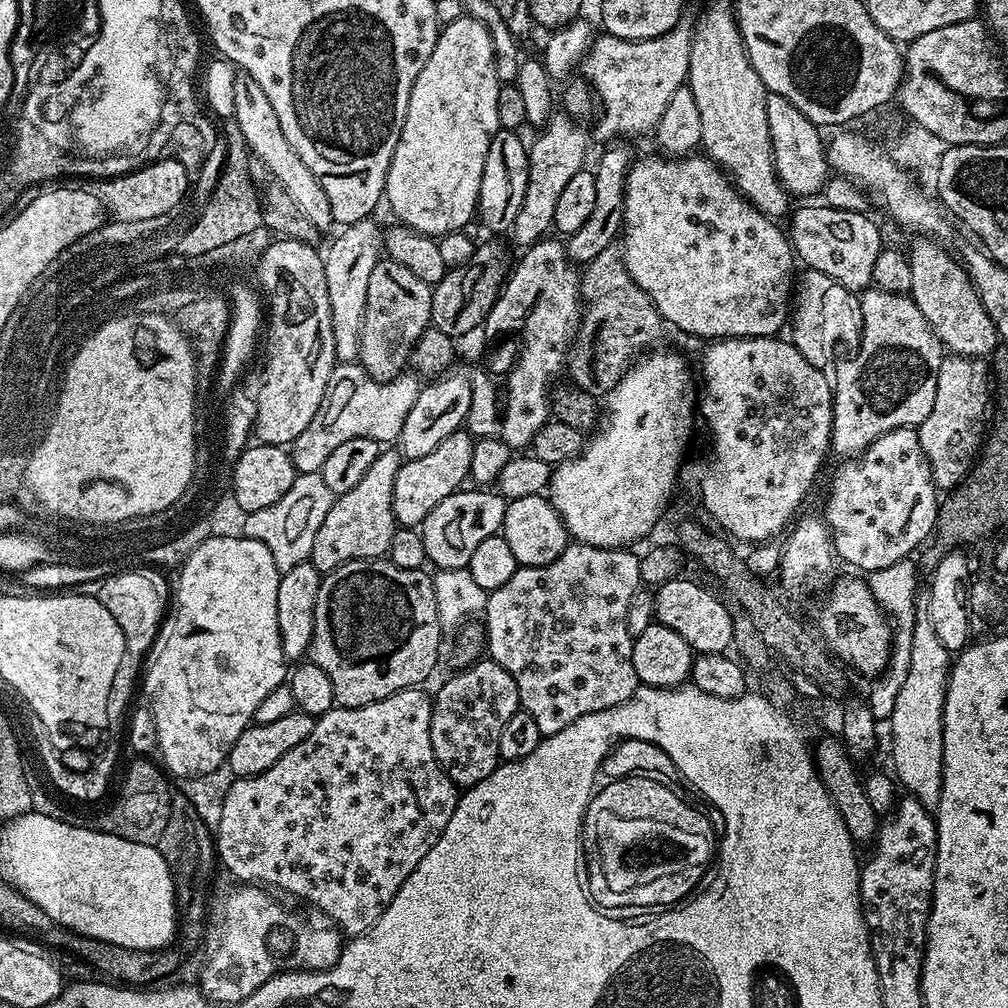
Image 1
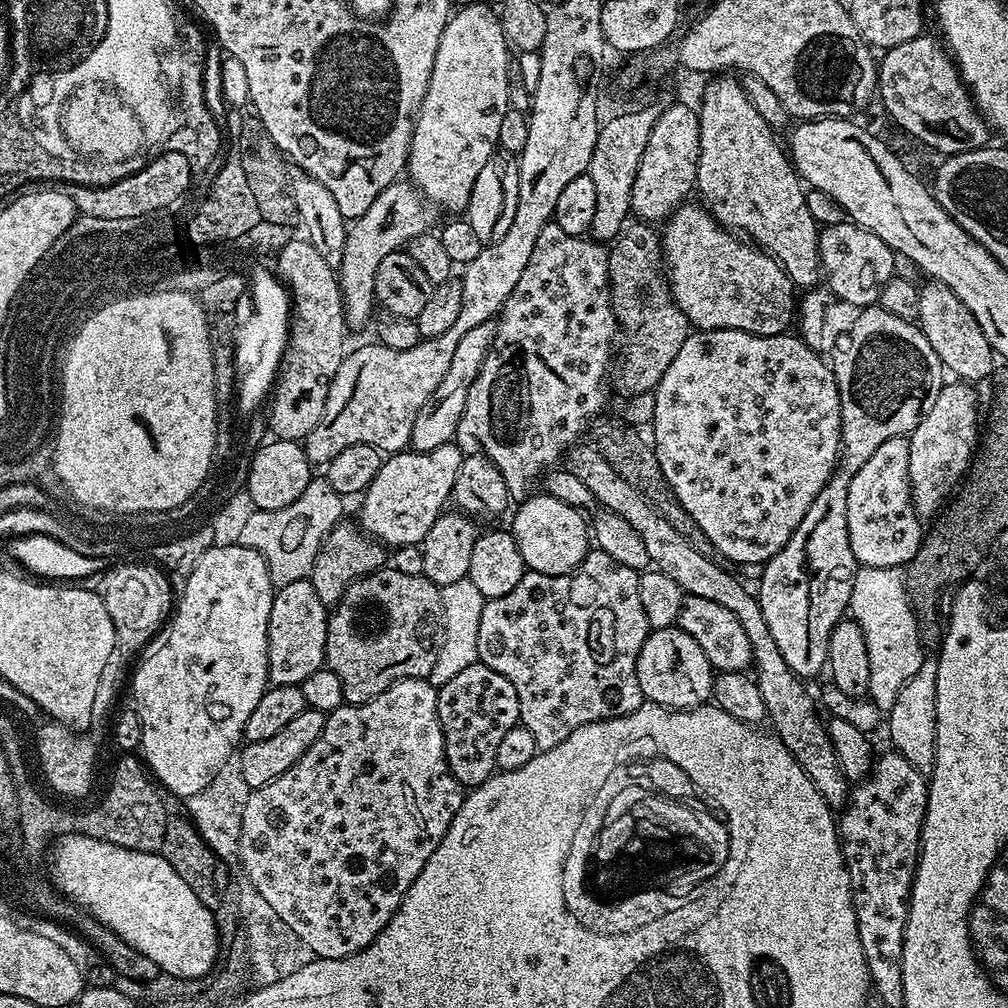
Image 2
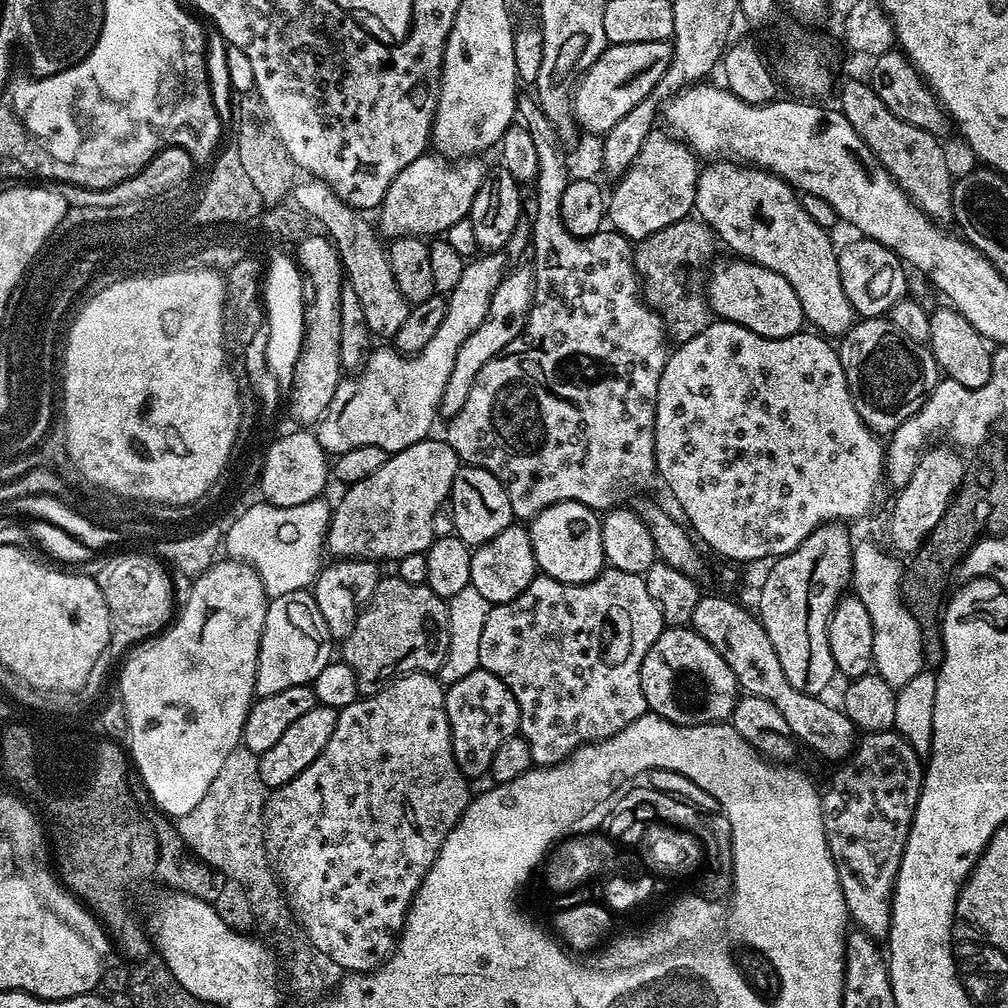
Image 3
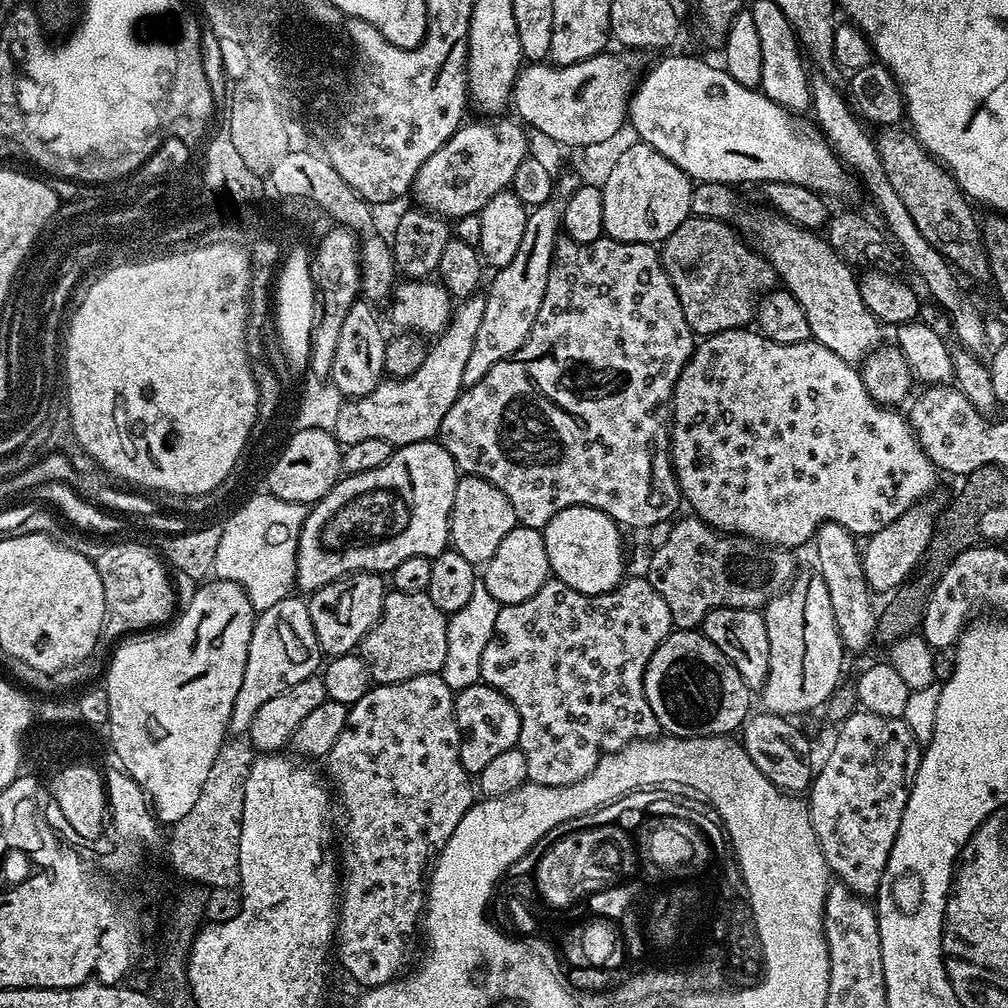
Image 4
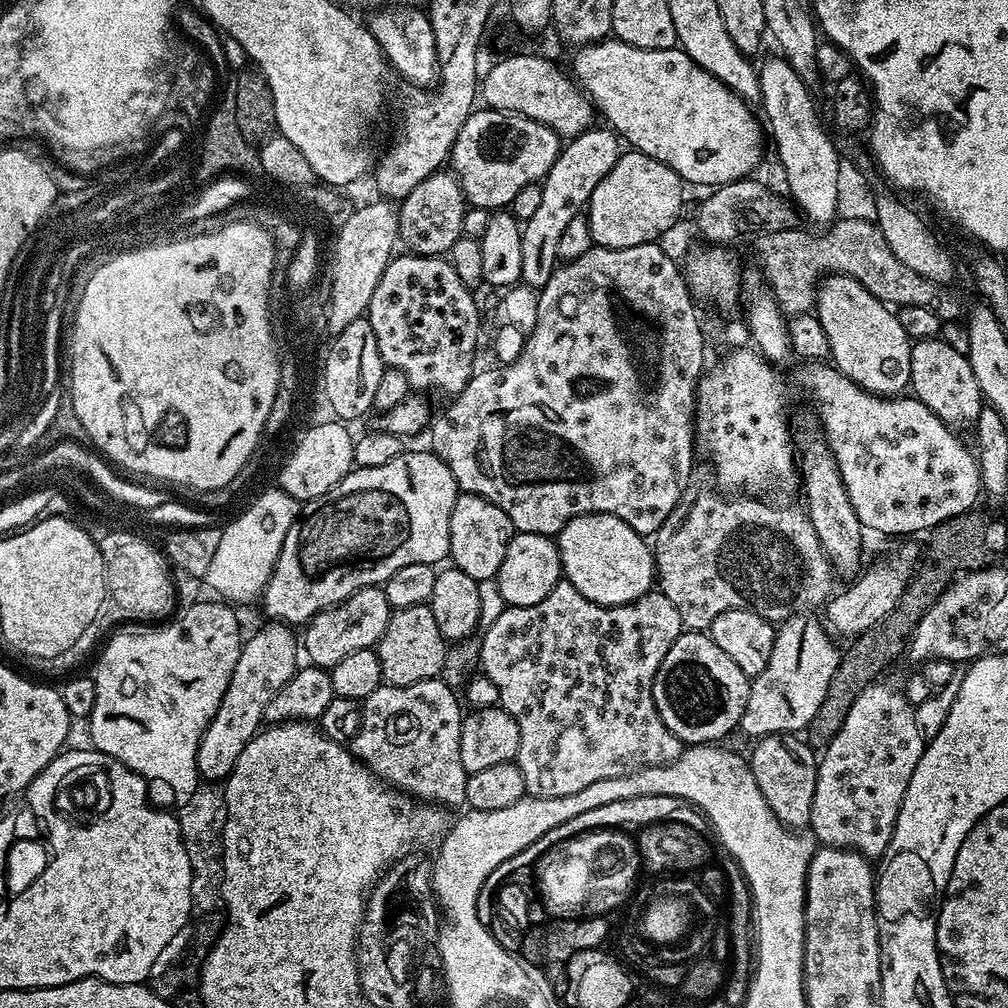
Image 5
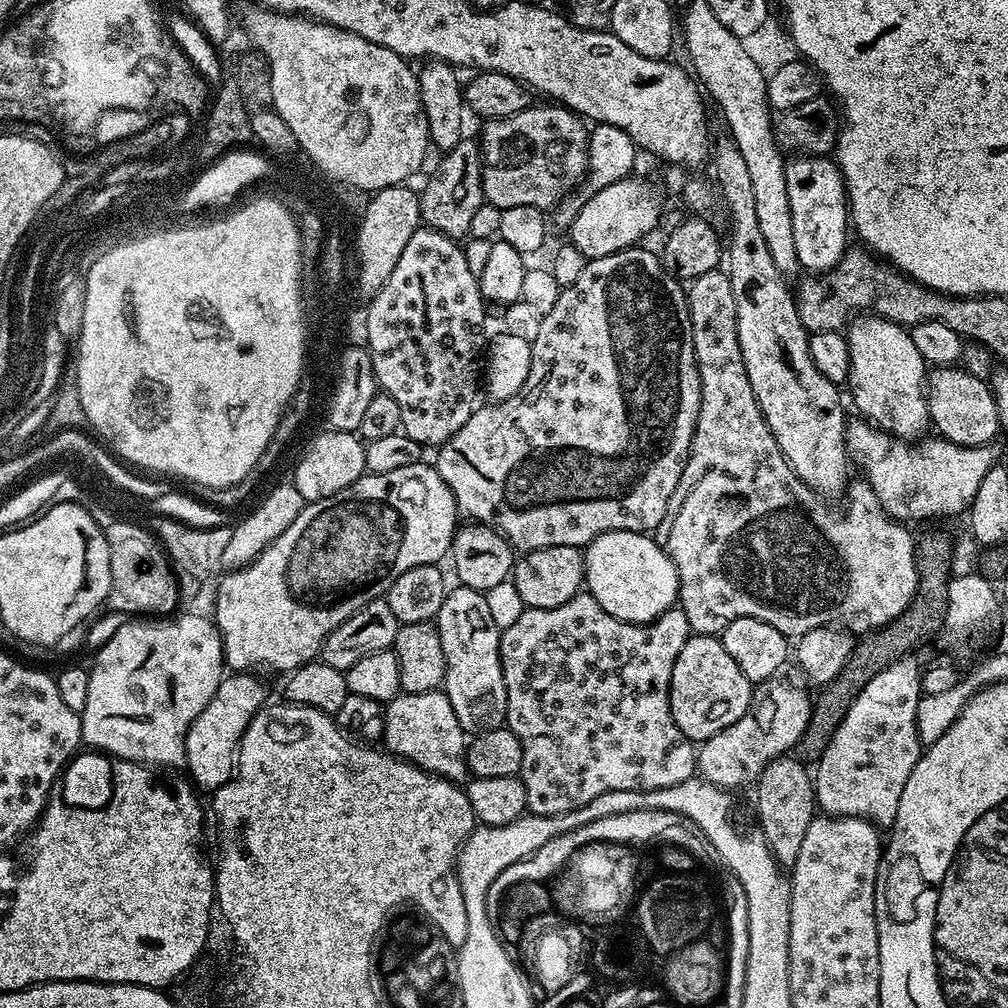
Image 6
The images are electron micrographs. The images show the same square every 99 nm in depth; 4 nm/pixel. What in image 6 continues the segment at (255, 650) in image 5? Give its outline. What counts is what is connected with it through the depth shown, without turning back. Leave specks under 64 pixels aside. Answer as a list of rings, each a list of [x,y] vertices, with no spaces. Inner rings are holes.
[[[246,672],[225,675],[218,690],[214,690],[214,698],[206,702],[206,710],[194,718],[184,739],[184,764],[192,775],[191,783],[197,789],[205,788],[208,794],[212,794],[233,779],[234,761],[238,756],[242,734],[252,717],[266,704],[264,684],[256,676],[259,675]]]

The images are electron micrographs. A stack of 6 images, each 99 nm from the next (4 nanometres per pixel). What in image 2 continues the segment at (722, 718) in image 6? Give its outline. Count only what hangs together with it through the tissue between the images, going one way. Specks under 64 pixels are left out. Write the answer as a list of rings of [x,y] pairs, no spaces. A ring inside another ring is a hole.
[[[658,628],[649,631],[646,642],[636,659],[636,677],[645,701],[662,704],[669,710],[688,710],[696,695],[714,684],[714,669],[702,646],[679,628]]]

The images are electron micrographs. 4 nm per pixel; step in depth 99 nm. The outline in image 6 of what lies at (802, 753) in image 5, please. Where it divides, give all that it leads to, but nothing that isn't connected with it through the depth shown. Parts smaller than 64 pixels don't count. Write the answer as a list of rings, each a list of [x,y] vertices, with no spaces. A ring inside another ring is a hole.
[[[795,755],[779,756],[765,766],[754,785],[756,816],[760,819],[761,828],[759,831],[777,864],[784,870],[790,870],[796,864],[798,850],[802,850],[802,838],[818,814],[814,776],[809,769],[807,772],[804,768],[807,768],[805,761]]]

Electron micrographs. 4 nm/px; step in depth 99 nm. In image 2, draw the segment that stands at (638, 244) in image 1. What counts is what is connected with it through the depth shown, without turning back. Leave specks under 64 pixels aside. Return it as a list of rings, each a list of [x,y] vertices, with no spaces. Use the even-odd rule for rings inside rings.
[[[692,203],[681,204],[662,228],[662,260],[670,273],[672,297],[689,325],[696,330],[729,328],[759,336],[785,335],[793,327],[798,296],[784,268],[763,248],[725,228],[707,207]]]

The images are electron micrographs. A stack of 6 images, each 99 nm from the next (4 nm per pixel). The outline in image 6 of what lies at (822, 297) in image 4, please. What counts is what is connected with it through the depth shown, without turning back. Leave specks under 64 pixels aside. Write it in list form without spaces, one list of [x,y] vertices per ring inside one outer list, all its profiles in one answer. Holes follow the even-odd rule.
[[[860,314],[847,325],[846,339],[850,350],[846,384],[852,387],[852,400],[861,417],[896,438],[923,437],[930,428],[926,361],[918,354],[911,331],[875,314]]]

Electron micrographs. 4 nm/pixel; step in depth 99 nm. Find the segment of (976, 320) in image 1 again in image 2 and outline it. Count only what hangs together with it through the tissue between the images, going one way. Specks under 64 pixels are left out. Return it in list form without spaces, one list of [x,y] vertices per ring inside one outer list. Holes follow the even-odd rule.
[[[937,282],[923,285],[918,298],[918,323],[926,334],[926,342],[934,346],[934,354],[938,354],[938,358],[951,375],[952,372],[956,375],[953,377],[964,382],[987,381],[991,377],[997,367],[998,357],[992,351],[986,334],[982,334],[982,326],[978,326],[974,314],[970,314],[970,310],[962,306],[962,298],[958,298],[954,290]]]

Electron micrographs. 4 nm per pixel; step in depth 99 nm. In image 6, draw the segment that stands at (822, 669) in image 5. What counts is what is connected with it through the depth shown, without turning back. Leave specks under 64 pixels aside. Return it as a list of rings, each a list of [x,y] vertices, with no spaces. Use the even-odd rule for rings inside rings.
[[[773,678],[755,685],[748,713],[738,722],[699,745],[696,767],[699,775],[715,788],[733,790],[755,785],[762,770],[777,757],[791,753],[799,745],[812,713],[813,701],[800,688]]]

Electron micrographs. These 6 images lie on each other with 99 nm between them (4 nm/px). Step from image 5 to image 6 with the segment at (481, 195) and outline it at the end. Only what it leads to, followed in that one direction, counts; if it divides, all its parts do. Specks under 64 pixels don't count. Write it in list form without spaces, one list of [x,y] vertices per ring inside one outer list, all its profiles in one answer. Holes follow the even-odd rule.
[[[529,106],[513,116],[490,120],[483,125],[478,143],[487,203],[502,210],[510,207],[552,210],[565,199],[569,190],[583,181],[588,170],[589,129],[584,128],[585,121],[575,112],[563,106],[552,107],[556,108]]]

